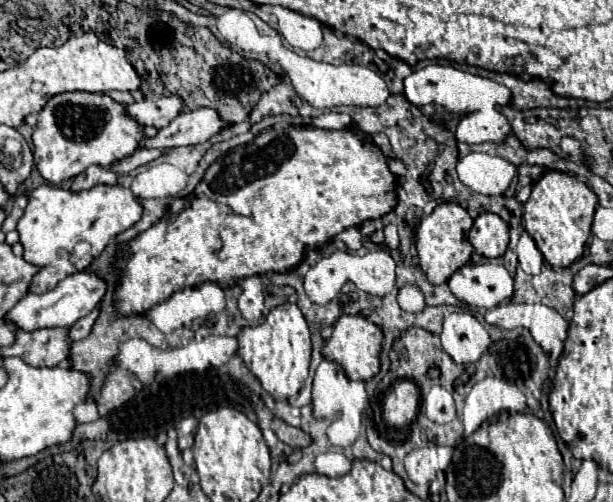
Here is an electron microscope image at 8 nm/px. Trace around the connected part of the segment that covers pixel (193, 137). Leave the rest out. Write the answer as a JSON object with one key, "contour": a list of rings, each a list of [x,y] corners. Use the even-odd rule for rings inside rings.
{"contour":[[[199,108],[197,112],[181,112],[165,128],[157,132],[155,138],[143,138],[139,148],[175,148],[207,142],[211,136],[221,132],[227,124],[221,124],[221,118],[211,108]]]}

